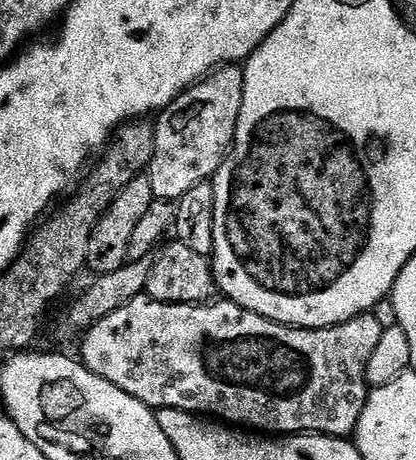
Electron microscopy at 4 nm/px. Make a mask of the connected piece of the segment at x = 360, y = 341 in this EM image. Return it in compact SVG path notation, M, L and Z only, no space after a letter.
M141 295L130 300L120 310L108 314L100 322L87 328L82 340L82 364L92 370L92 374L103 376L112 386L120 386L124 394L132 394L140 402L155 410L160 408L175 408L185 412L193 412L203 418L213 418L230 426L241 426L258 434L317 434L320 436L336 436L346 438L353 433L358 424L360 414L366 405L368 385L366 382L366 366L372 350L376 350L376 342L380 342L382 328L373 314L353 316L348 322L337 324L331 328L292 328L289 324L278 324L275 320L265 320L260 314L250 312L233 304L231 300L219 299L219 304L207 302L204 304L165 304L156 302L148 295Z

